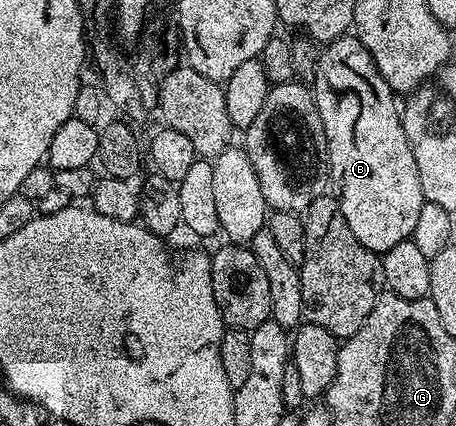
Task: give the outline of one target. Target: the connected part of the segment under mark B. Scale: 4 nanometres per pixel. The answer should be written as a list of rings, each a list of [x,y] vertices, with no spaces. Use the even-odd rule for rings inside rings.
[[[353,33],[340,35],[337,39],[332,39],[332,41],[324,44],[324,46],[320,48],[317,57],[317,72],[311,84],[311,90],[315,105],[319,109],[319,117],[323,121],[325,136],[327,137],[329,178],[332,186],[337,186],[337,188],[335,188],[335,194],[339,205],[343,209],[343,217],[347,217],[347,225],[351,225],[351,233],[355,233],[355,237],[359,237],[359,241],[363,241],[363,245],[367,245],[367,249],[378,253],[383,253],[387,249],[399,245],[403,240],[412,236],[413,230],[415,229],[415,221],[419,221],[419,209],[426,201],[423,189],[419,185],[419,169],[415,165],[415,157],[411,153],[411,145],[407,141],[407,133],[403,133],[399,103],[398,100],[397,103],[393,100],[396,99],[395,92],[387,85],[387,81],[383,81],[383,77],[371,57],[371,53],[367,53],[367,49],[357,39],[356,34]]]

